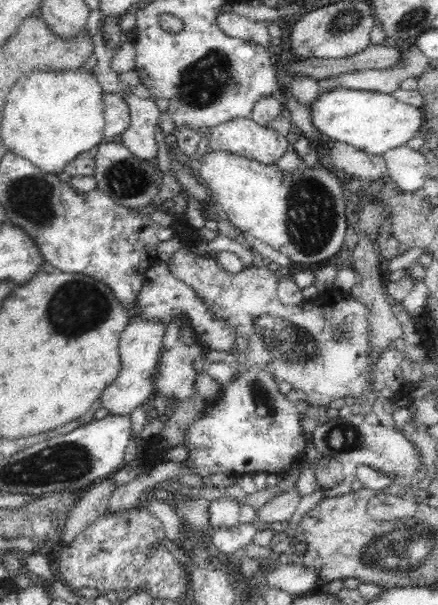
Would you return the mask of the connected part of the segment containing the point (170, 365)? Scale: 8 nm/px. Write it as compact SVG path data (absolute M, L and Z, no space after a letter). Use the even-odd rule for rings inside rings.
M178 317L168 325L158 364L155 392L164 398L186 400L196 391L197 371L194 361L203 356L204 346L196 342L186 345L180 339L181 325L186 317Z

